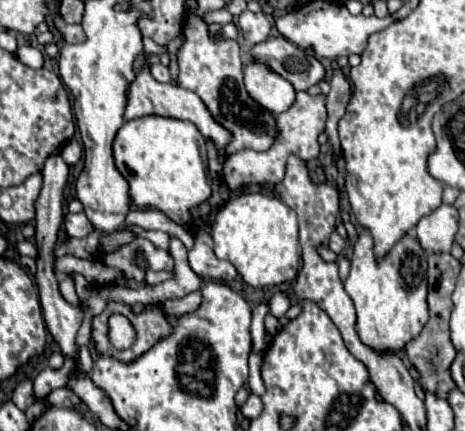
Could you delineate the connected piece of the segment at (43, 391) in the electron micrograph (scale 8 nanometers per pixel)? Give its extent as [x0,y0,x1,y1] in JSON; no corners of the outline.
[33,358,73,400]

